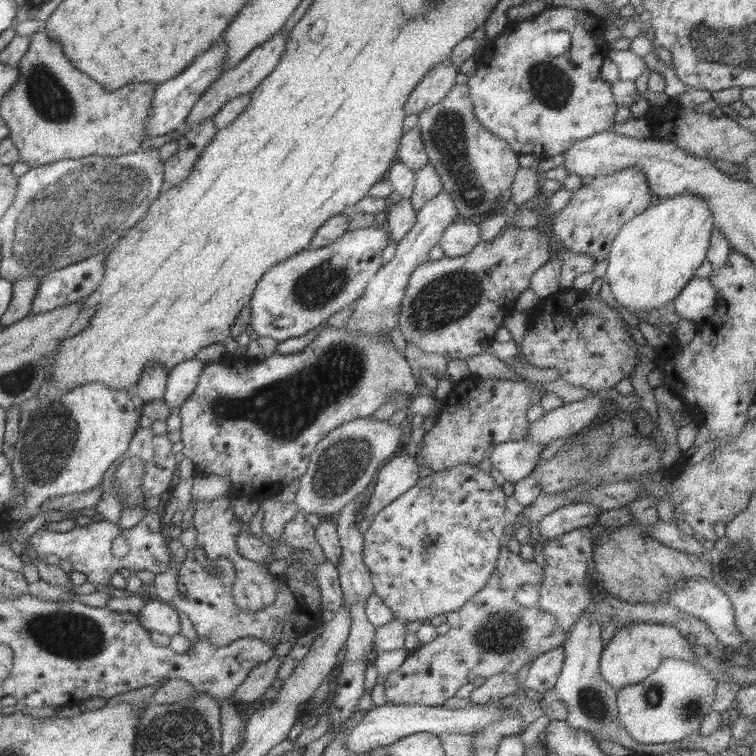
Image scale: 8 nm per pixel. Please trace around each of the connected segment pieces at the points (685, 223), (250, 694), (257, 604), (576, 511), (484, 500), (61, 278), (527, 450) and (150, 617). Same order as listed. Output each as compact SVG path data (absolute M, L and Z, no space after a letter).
M693 193L660 199L658 204L624 222L613 237L603 277L613 299L635 315L671 304L705 260L713 229L707 201Z
M272 656L265 662L256 664L243 679L243 682L234 690L235 699L241 702L252 703L260 698L271 682L277 676L282 658Z
M325 324L321 331L299 352L295 354L272 354L266 356L260 362L243 362L243 360L235 360L235 366L233 366L233 360L231 362L215 362L206 363L202 366L198 379L195 383L195 388L191 391L191 394L186 398L187 400L177 408L177 414L180 419L180 440L182 444L181 453L185 458L189 458L196 466L196 470L200 474L216 474L217 476L226 476L229 486L228 489L219 496L216 496L213 500L205 502L194 502L194 510L192 511L191 522L196 530L195 548L202 548L205 552L206 558L227 558L234 566L234 581L232 584L232 599L239 610L248 610L249 613L261 610L266 606L269 606L274 601L276 595L276 577L270 575L267 568L263 567L261 563L253 562L251 560L243 559L235 546L235 535L240 529L240 520L233 514L231 508L230 499L233 497L244 496L251 500L258 501L265 498L270 498L278 495L284 491L284 488L295 479L298 479L305 471L308 465L310 452L315 448L317 441L327 434L331 429L337 428L337 426L343 426L345 422L351 422L355 418L372 417L373 413L384 405L390 398L390 392L403 392L412 396L416 392L416 386L419 382L417 377L411 373L409 363L405 361L405 357L401 356L391 343L389 335L383 334L383 336L371 336L371 334L363 334L363 332L357 332L357 330L349 330L349 327L343 325L342 327L335 327Z
M573 503L555 509L537 522L541 540L550 539L573 529L589 528L599 516L595 505Z
M455 465L443 470L431 472L429 475L420 478L409 490L400 494L387 506L379 509L379 512L371 518L370 526L362 533L363 564L369 571L374 593L389 608L392 618L404 624L413 622L413 620L428 622L433 616L437 616L437 614L445 615L449 612L455 612L455 610L461 608L478 590L481 590L491 576L498 560L502 541L505 537L503 527L508 521L506 497L501 491L501 485L496 484L493 477L487 471L480 470L477 465Z
M109 249L52 271L39 278L37 293L31 302L31 314L43 314L59 306L85 299L101 283Z
M528 440L502 442L493 447L488 459L505 481L514 484L521 477L531 474L539 453L544 447L545 444Z
M159 598L145 601L136 615L145 630L168 634L170 637L180 632L177 611Z

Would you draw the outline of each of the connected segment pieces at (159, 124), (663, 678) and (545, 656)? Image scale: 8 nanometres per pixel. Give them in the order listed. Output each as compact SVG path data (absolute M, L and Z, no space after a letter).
M221 41L215 42L203 54L194 58L187 68L180 74L163 81L156 86L151 108L145 121L144 131L146 137L159 136L167 132L175 131L188 117L194 102L209 88L209 85L219 77L223 71L223 64L226 57L227 45Z
M664 658L649 676L635 684L622 686L616 690L619 722L631 735L631 738L641 744L675 743L698 732L701 721L712 711L713 688L715 688L714 676L704 668L694 665L692 662Z
M558 646L536 656L528 668L523 686L543 693L554 687L564 661L564 648Z

